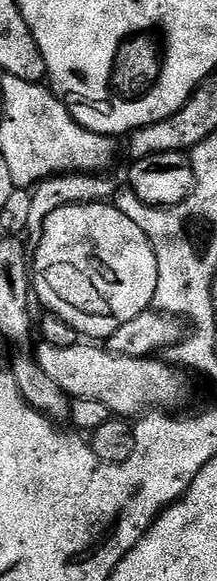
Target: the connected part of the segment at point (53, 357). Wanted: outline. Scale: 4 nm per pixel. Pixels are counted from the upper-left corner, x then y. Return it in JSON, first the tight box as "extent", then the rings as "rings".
{"extent":[36,343,190,417],"rings":[[[42,343],[39,346],[39,351],[36,351],[36,358],[40,369],[44,369],[46,376],[52,380],[56,385],[60,385],[60,389],[64,389],[66,394],[75,399],[87,399],[88,401],[100,401],[103,405],[108,405],[108,409],[115,416],[118,415],[134,415],[133,417],[141,416],[145,412],[149,412],[151,409],[171,409],[170,407],[178,407],[186,399],[186,394],[189,393],[190,387],[186,384],[186,379],[181,370],[177,366],[171,365],[169,362],[161,363],[161,358],[158,357],[147,357],[145,359],[133,359],[132,357],[120,357],[119,355],[114,355],[111,351],[107,351],[105,346],[102,345],[86,345],[90,347],[85,347],[85,345],[79,345],[76,347],[69,347],[68,349],[60,349],[59,347],[53,347],[47,343]]]}

